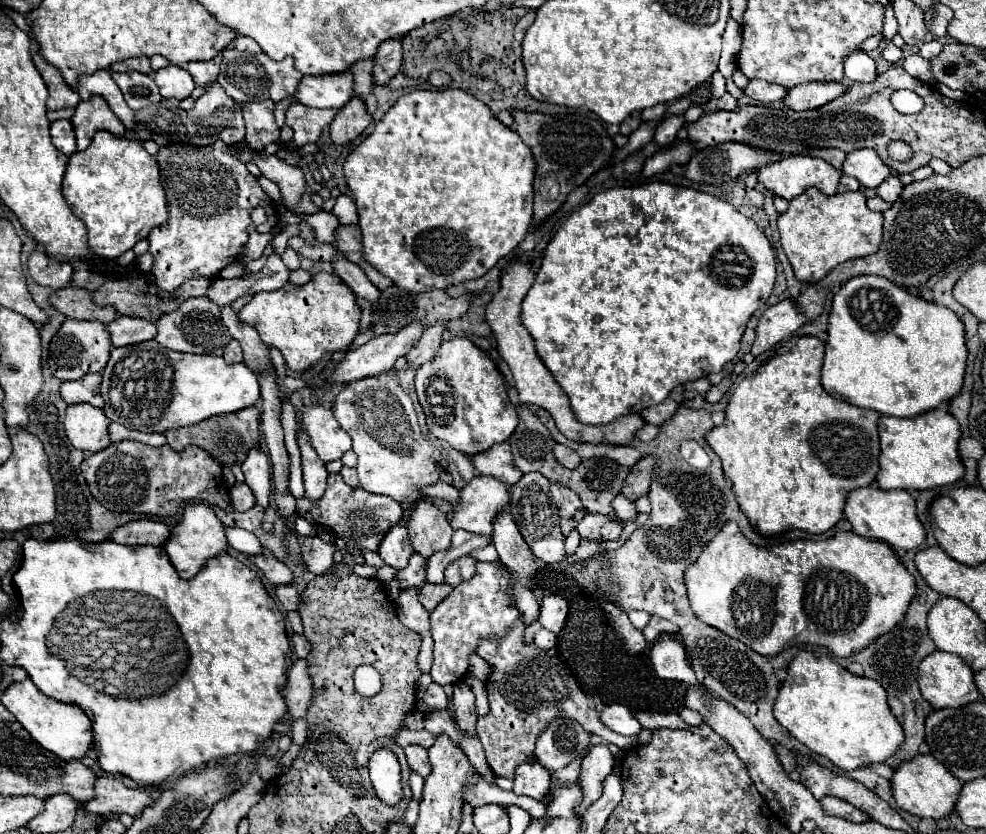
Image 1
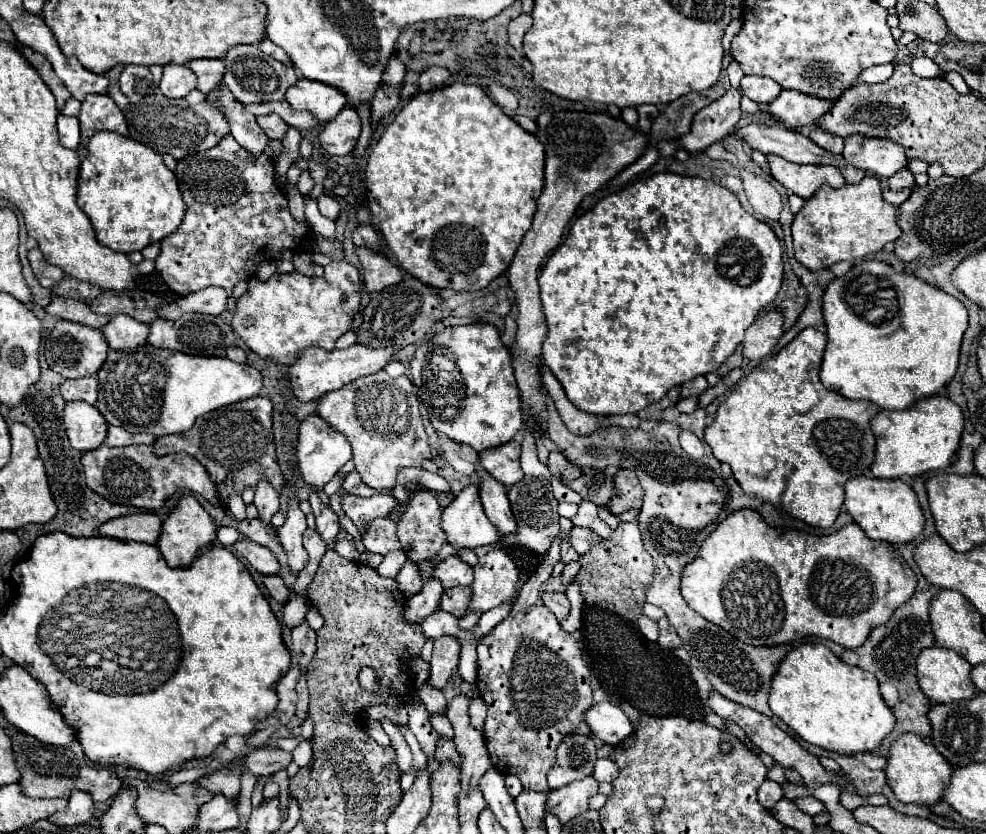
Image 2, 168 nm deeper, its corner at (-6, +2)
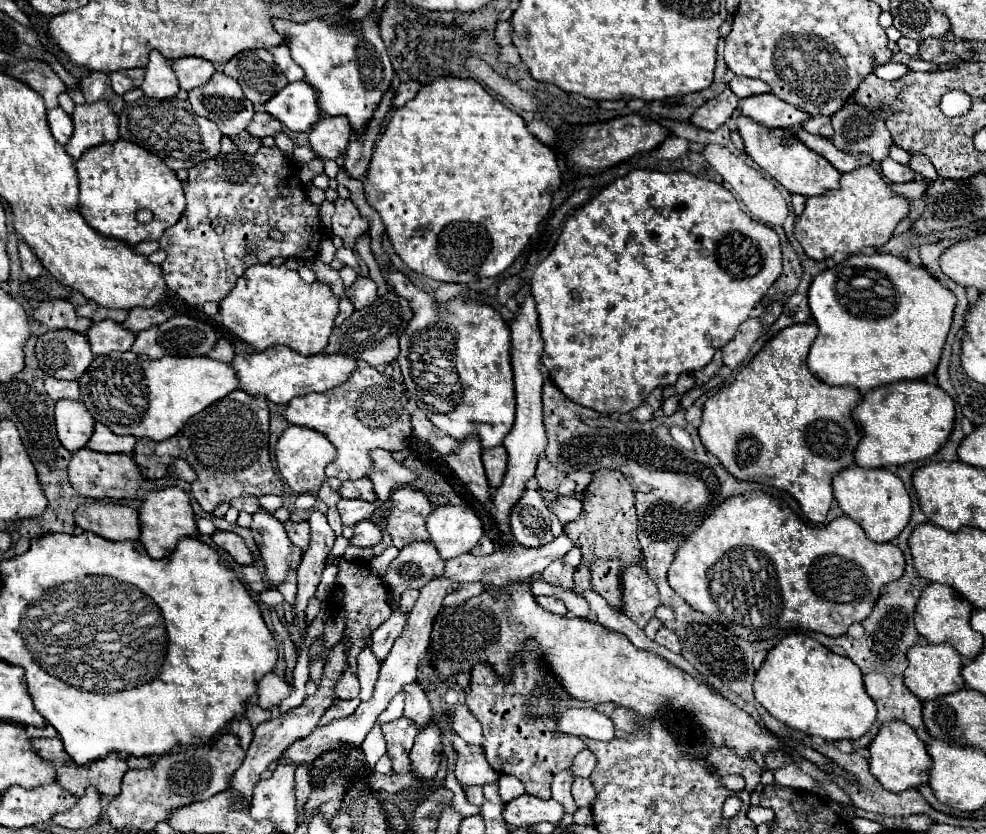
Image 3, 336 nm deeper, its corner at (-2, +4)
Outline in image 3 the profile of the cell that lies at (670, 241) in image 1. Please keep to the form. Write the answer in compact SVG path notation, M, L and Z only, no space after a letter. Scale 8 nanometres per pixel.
M634 170L624 178L618 178L606 186L598 196L578 208L564 224L562 234L554 250L538 264L530 280L532 296L536 300L540 330L544 338L542 364L546 366L552 382L562 390L566 398L576 404L588 406L600 414L629 413L638 408L654 388L676 384L682 372L694 372L710 364L714 352L728 344L740 324L750 316L752 308L762 300L766 290L776 282L782 272L782 252L776 232L742 212L736 198L724 186L698 178L690 172L656 172L656 170Z

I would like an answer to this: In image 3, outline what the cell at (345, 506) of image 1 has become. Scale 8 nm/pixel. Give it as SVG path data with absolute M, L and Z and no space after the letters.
M340 500L338 502L338 512L342 516L342 524L344 526L354 526L360 520L366 520L374 514L376 506L374 502L368 500Z

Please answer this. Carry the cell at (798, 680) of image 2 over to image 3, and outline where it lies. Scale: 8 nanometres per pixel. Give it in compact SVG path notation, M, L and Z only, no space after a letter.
M788 634L766 656L754 680L756 700L792 730L818 736L828 742L858 740L876 722L876 704L864 688L860 668L846 656L838 656L806 634Z

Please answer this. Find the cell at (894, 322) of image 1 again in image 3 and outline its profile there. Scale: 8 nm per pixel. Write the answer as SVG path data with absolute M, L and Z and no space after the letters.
M856 254L856 256L850 256L846 258L842 264L838 264L836 268L830 268L830 270L824 270L820 272L812 286L810 286L810 292L808 292L808 304L810 304L810 310L812 310L812 316L818 324L818 336L810 348L810 354L808 354L808 370L818 378L822 380L824 384L828 386L854 386L858 388L862 394L866 392L872 392L874 388L878 386L884 386L884 384L892 384L892 382L900 382L900 380L922 380L926 378L928 374L934 374L938 364L940 364L940 358L942 358L942 348L946 344L946 336L950 332L950 326L952 326L952 316L954 316L954 306L956 306L956 296L944 288L936 278L930 276L930 272L926 268L918 268L918 266L912 266L910 262L898 258L898 256L892 256L892 254Z

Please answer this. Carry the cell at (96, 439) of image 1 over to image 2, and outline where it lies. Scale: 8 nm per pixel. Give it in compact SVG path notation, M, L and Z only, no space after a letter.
M66 402L64 426L72 448L76 448L78 452L100 446L106 438L108 428L102 414L88 402Z

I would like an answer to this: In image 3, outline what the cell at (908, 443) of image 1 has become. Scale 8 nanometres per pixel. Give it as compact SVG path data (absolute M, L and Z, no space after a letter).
M924 380L896 382L864 394L864 400L852 412L862 430L856 464L866 470L898 468L934 456L954 428L954 414L954 400L940 386Z

